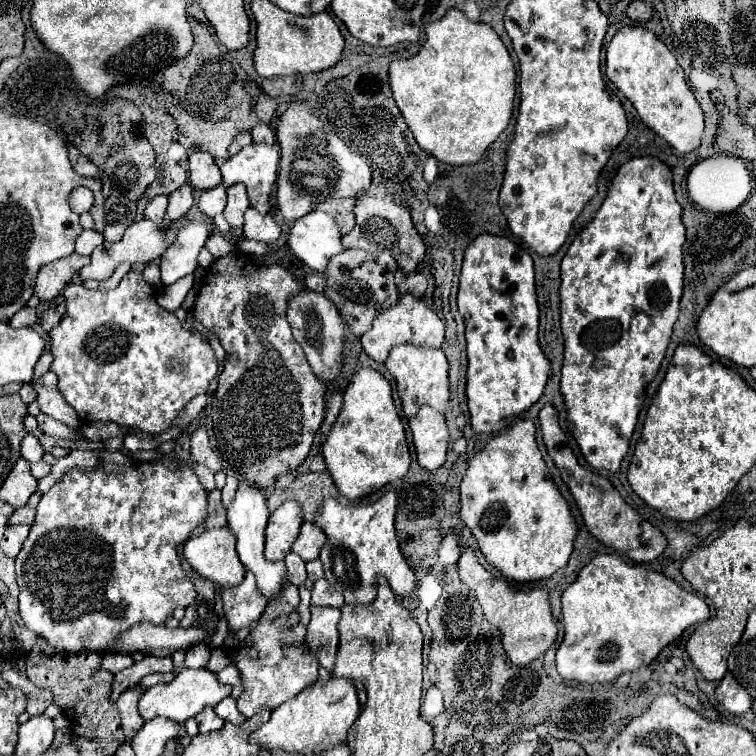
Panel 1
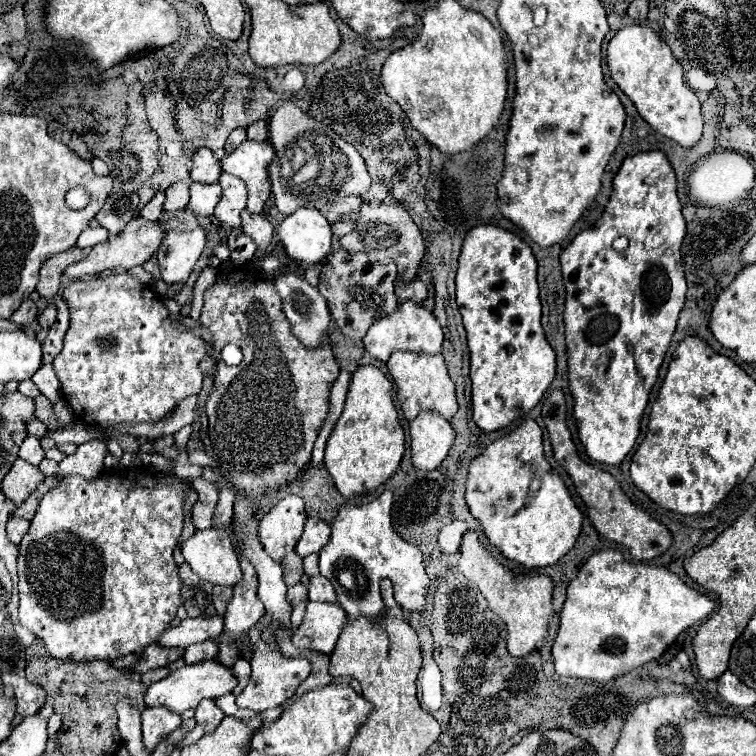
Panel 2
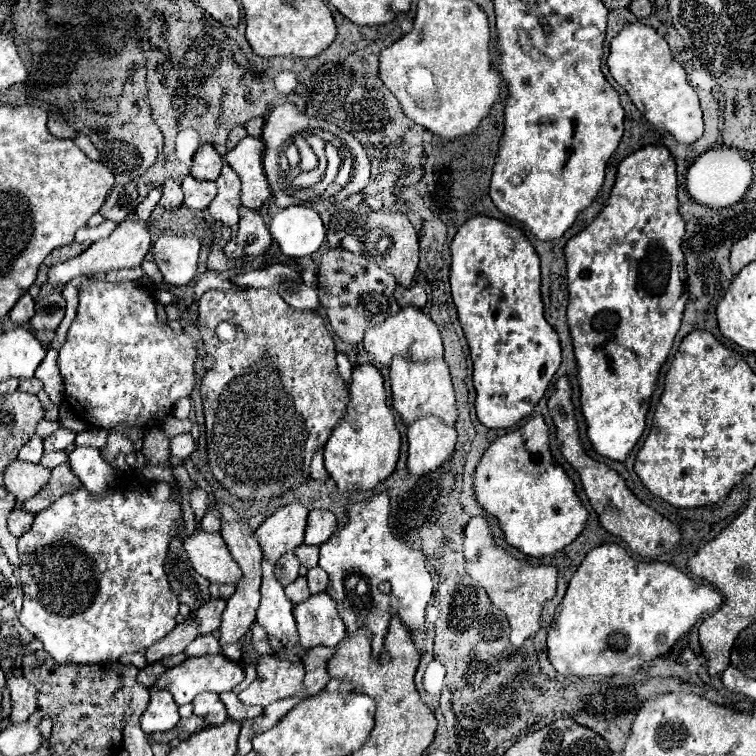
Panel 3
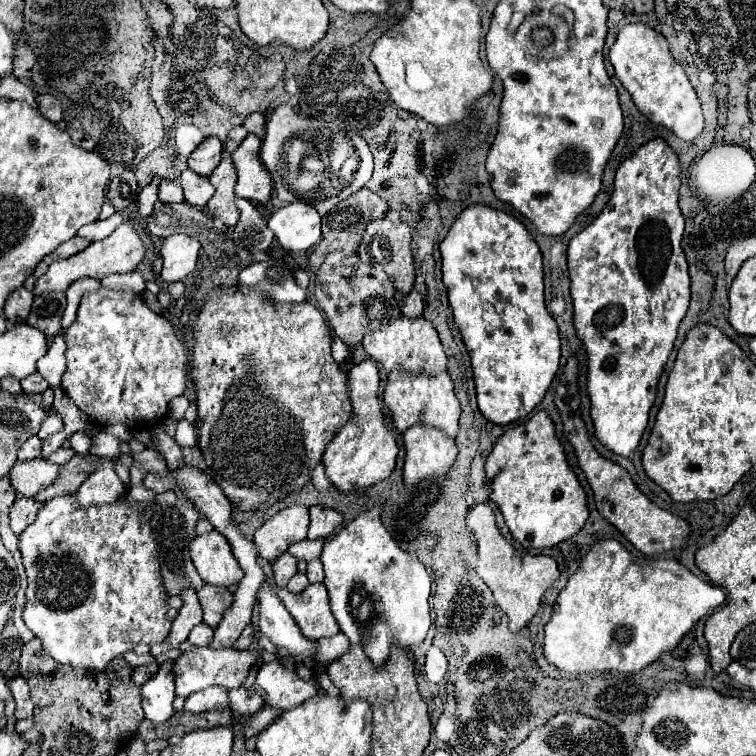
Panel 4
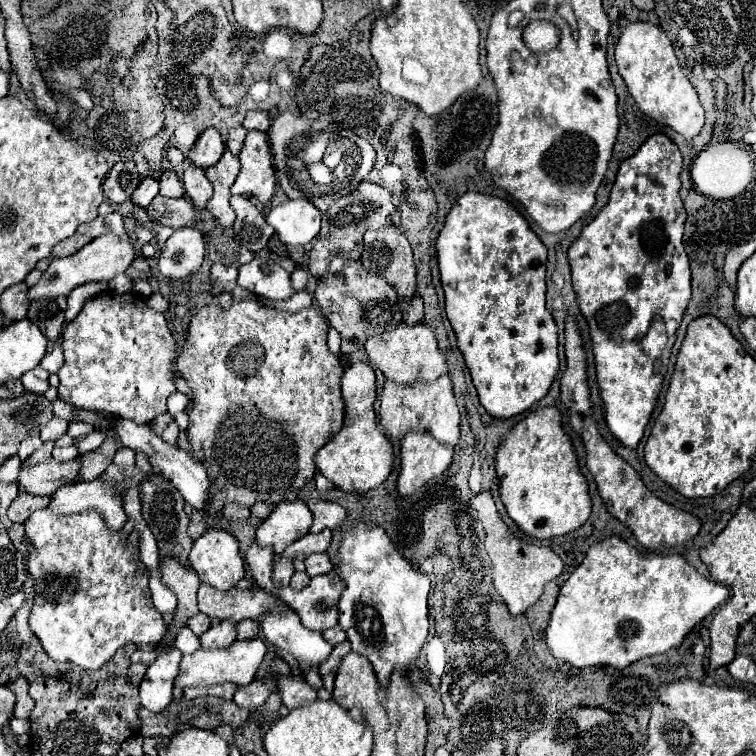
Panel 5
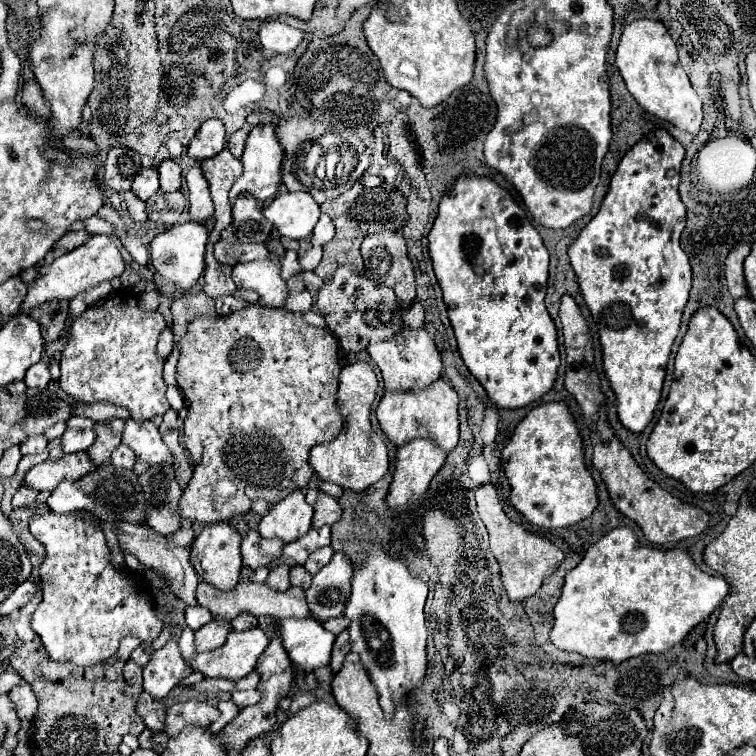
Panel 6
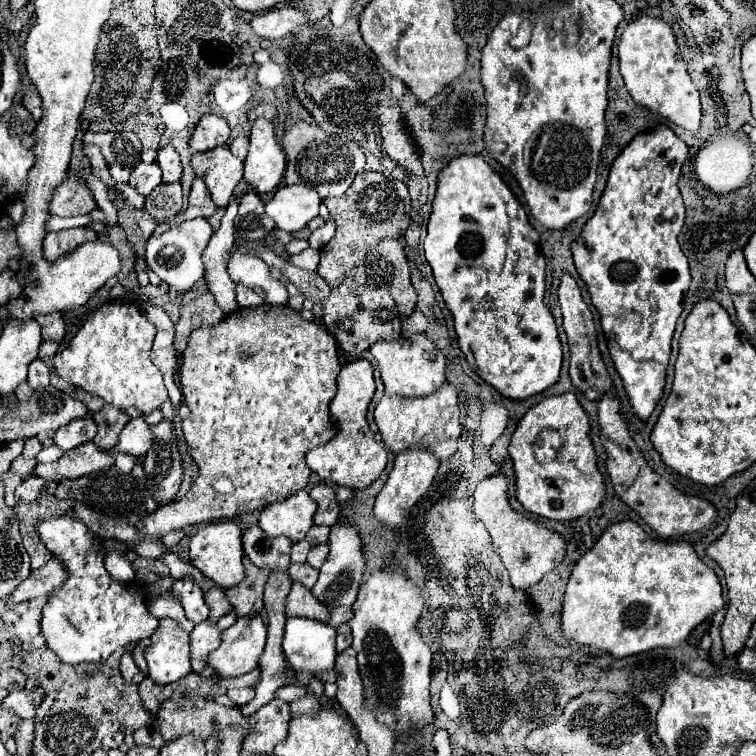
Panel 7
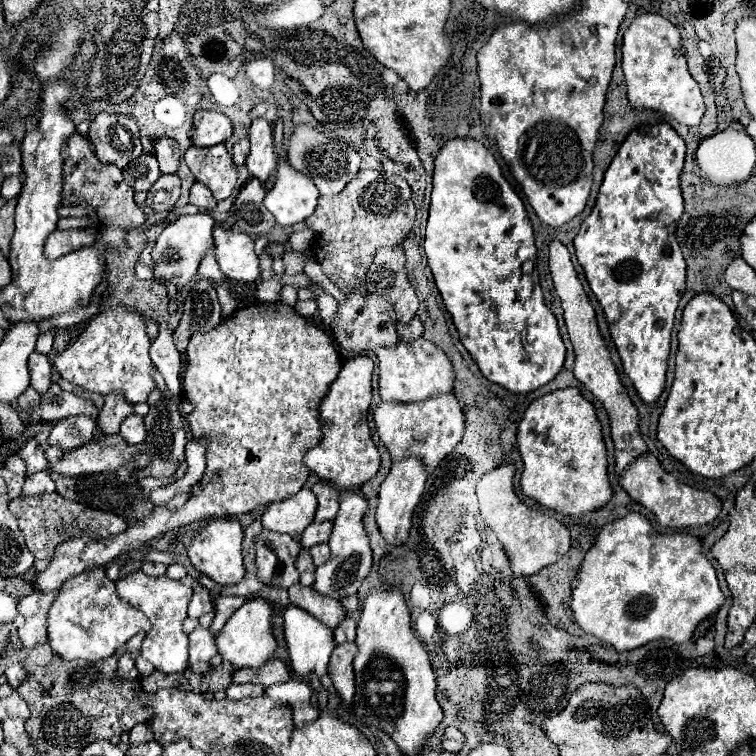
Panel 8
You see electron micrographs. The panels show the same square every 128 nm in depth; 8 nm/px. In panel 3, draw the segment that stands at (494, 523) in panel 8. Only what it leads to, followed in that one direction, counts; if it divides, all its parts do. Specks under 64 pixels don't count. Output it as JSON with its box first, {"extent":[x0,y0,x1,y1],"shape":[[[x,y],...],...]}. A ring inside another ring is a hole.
{"extent":[464,516,558,646],"shape":[[[472,516],[470,522],[464,528],[466,536],[466,572],[488,592],[488,596],[494,596],[500,590],[508,588],[508,604],[506,604],[506,618],[510,622],[510,642],[512,646],[522,646],[526,638],[534,636],[534,632],[540,630],[540,612],[546,600],[550,600],[556,592],[556,578],[558,572],[554,566],[532,566],[528,562],[520,562],[514,556],[506,554],[504,548],[500,548],[490,530],[490,522],[484,516]]]}

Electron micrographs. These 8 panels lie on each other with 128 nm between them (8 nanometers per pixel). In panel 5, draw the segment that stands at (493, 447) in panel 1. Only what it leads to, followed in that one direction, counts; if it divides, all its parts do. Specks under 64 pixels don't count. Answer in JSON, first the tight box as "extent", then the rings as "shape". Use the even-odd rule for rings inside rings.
{"extent":[496,406,592,538],"shape":[[[556,406],[530,412],[518,422],[496,454],[500,498],[520,530],[534,538],[552,538],[580,528],[592,508],[588,482],[578,466],[572,440],[562,428],[562,414]]]}

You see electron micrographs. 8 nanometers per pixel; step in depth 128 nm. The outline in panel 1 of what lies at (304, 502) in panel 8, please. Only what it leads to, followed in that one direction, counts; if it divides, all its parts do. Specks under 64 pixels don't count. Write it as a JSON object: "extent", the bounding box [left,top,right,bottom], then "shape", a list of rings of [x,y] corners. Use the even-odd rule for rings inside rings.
{"extent":[266,500,302,560],"shape":[[[286,500],[282,506],[278,506],[266,526],[266,558],[268,560],[284,560],[290,552],[290,546],[300,534],[302,526],[302,506],[296,500]]]}

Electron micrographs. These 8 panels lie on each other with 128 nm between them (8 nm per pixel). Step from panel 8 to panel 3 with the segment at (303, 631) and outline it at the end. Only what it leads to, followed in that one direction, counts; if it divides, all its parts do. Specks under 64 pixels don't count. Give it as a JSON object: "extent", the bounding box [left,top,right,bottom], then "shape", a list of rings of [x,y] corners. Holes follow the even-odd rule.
{"extent":[256,562,299,648],"shape":[[[262,562],[262,600],[258,606],[256,622],[266,630],[268,636],[277,638],[289,648],[299,644],[296,622],[292,616],[292,602],[284,596],[284,588],[274,578],[270,562]]]}

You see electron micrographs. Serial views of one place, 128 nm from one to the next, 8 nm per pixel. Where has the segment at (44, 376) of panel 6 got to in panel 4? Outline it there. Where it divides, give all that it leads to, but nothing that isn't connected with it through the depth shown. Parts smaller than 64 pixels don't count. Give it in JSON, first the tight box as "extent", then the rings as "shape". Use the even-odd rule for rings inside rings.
{"extent":[22,372,48,394],"shape":[[[34,372],[32,376],[22,380],[22,392],[24,394],[36,394],[36,392],[44,392],[44,390],[48,390],[48,382],[38,372]]]}

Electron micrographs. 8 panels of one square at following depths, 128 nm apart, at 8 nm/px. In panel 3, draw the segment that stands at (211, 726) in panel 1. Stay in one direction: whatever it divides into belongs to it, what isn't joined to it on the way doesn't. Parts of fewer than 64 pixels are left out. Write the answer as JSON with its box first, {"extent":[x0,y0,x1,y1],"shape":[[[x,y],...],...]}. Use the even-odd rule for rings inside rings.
{"extent":[192,692,228,726],"shape":[[[202,692],[192,700],[192,706],[194,706],[194,714],[208,720],[210,726],[220,726],[228,720],[226,708],[216,692]]]}

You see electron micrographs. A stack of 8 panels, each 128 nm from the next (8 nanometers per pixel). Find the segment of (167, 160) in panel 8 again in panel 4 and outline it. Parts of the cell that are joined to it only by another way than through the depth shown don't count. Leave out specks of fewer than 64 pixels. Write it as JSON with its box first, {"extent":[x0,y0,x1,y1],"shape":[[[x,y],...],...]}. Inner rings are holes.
{"extent":[158,180,184,202],"shape":[[[162,180],[160,182],[160,194],[158,198],[162,202],[184,202],[184,196],[182,196],[182,186],[174,180]]]}

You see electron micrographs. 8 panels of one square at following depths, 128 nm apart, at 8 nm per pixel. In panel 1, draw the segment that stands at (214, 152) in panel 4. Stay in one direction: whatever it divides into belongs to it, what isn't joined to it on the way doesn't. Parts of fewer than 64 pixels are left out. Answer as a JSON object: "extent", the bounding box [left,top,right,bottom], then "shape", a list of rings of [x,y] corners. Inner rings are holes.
{"extent":[188,152,222,190],"shape":[[[208,152],[190,154],[188,168],[190,168],[190,184],[194,190],[214,188],[222,182],[220,168],[214,164],[214,158]]]}

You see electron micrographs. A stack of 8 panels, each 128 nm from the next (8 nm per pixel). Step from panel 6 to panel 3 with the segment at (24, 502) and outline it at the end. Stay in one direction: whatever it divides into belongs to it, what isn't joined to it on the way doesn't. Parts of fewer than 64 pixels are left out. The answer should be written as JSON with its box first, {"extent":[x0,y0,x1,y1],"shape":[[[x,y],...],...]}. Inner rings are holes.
{"extent":[8,508,36,538],"shape":[[[16,508],[16,510],[8,516],[8,530],[10,530],[16,538],[20,538],[20,536],[32,526],[34,516],[36,516],[36,514],[32,514],[32,512],[26,512],[26,510],[22,510],[22,508]]]}

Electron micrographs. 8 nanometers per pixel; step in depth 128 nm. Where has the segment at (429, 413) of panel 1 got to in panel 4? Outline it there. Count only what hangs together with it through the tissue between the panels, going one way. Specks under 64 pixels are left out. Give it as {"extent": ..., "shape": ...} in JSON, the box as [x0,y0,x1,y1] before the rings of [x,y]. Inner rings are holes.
{"extent":[404,426,456,486],"shape":[[[412,426],[404,432],[404,484],[414,486],[426,478],[444,476],[456,460],[456,444],[438,428]]]}

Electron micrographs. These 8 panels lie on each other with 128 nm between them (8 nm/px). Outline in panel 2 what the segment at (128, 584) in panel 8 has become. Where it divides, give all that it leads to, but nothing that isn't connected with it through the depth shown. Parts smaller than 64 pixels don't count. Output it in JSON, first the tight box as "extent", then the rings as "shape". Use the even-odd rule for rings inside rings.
{"extent":[142,706,182,752],"shape":[[[156,706],[146,708],[142,712],[142,734],[144,734],[144,746],[152,752],[156,744],[160,744],[172,730],[180,726],[182,718],[180,714],[168,712],[168,708]]]}

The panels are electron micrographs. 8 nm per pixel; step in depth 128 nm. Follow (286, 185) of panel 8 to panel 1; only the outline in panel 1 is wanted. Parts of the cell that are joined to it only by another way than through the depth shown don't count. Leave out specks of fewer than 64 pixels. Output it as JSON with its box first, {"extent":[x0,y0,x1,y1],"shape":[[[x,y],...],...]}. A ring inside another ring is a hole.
{"extent":[288,210,346,272],"shape":[[[318,210],[298,218],[288,230],[290,252],[314,272],[324,272],[328,260],[346,250],[340,238],[334,218]]]}

